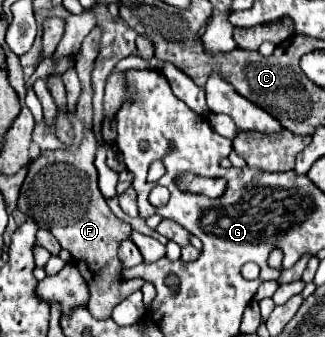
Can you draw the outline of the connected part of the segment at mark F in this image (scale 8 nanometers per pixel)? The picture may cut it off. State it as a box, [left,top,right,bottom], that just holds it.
[19,29,141,319]

